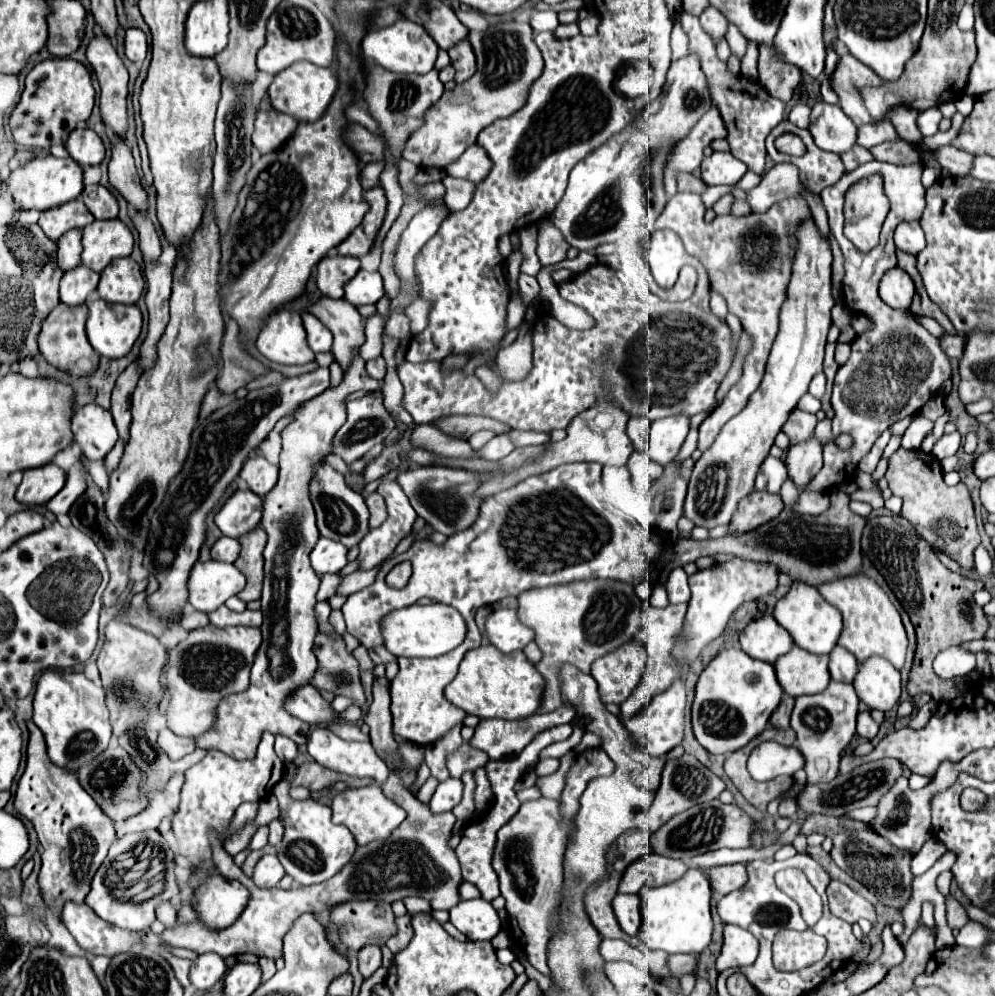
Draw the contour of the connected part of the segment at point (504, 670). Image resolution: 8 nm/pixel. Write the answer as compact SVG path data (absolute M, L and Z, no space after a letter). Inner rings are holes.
M479 646L463 658L459 672L453 682L445 688L447 700L453 700L455 706L467 714L483 718L505 718L505 720L523 720L535 714L543 700L545 678L539 674L535 664L531 664L525 654L513 652L503 654L495 646Z

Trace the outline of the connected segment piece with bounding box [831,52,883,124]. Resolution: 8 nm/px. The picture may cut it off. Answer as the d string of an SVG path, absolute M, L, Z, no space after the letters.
M843 52L835 72L831 74L831 88L839 96L839 106L855 124L873 124L871 116L863 108L863 100L857 92L861 86L877 86L883 80L863 62L849 52Z

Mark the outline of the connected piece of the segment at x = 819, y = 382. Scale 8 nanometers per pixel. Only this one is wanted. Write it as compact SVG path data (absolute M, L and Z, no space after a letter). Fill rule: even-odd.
M821 372L821 374L817 374L817 376L811 380L811 384L809 384L809 394L821 398L823 392L825 392L825 374Z

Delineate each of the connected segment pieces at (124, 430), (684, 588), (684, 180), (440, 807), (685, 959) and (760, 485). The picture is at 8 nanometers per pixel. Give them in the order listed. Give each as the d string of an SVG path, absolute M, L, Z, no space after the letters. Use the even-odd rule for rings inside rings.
M133 362L119 378L111 396L111 414L119 432L119 440L129 440L129 424L131 424L131 392L135 390L135 384L139 380L139 368L137 362Z
M677 567L671 572L665 588L667 588L667 594L669 594L669 602L671 604L687 602L691 598L688 575L682 567Z
M678 173L676 175L677 188L679 192L695 192L701 194L706 184L691 173Z
M447 778L447 780L439 782L439 786L435 788L435 794L429 802L431 812L439 814L439 812L453 810L453 806L457 806L461 800L461 792L463 792L463 782L459 778Z
M673 954L673 956L667 958L667 968L669 968L675 976L687 974L687 972L691 972L695 966L697 966L697 956L691 956L691 954Z
M767 456L759 468L759 474L755 480L755 490L777 494L785 480L787 480L787 468L785 468L783 460Z

